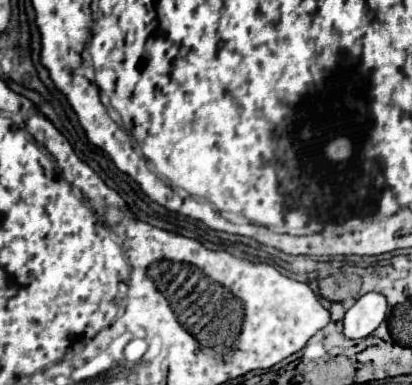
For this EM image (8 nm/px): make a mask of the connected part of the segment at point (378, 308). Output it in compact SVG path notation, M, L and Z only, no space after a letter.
M363 294L343 316L343 336L349 340L367 338L387 318L387 302L383 294Z

